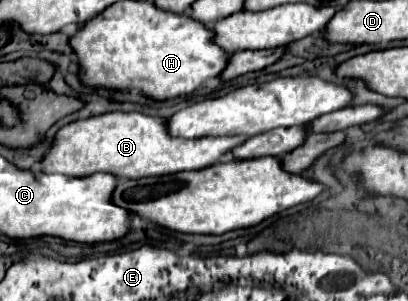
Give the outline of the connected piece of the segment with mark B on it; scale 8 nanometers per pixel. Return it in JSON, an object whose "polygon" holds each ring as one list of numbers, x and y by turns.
{"polygon":[[112,111,90,119,74,121,62,127,56,135,56,143,42,161,44,173,64,173,84,177,88,173,114,173,118,179,140,179,152,175,168,175,192,169,204,169,218,163,224,155,232,153,236,145,248,141,246,135,232,137,198,137,184,139,174,137,168,131,166,117,152,117,138,111]]}

